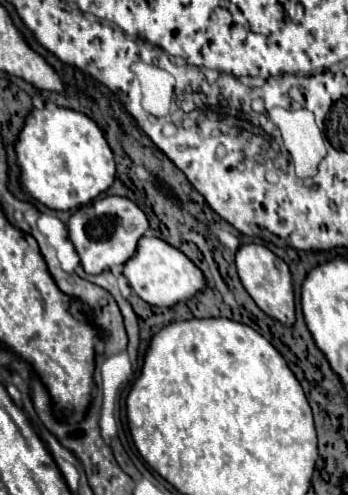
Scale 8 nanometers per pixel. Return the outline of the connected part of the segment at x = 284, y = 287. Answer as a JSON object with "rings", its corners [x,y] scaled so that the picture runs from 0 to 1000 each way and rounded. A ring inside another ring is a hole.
{"rings":[[[713,491],[695,495],[678,511],[678,539],[695,576],[718,592],[718,600],[736,608],[736,616],[776,640],[839,657],[845,653],[845,592],[839,592],[839,556],[833,539],[822,535],[816,523],[793,519],[770,499],[741,495],[741,491]]]}

